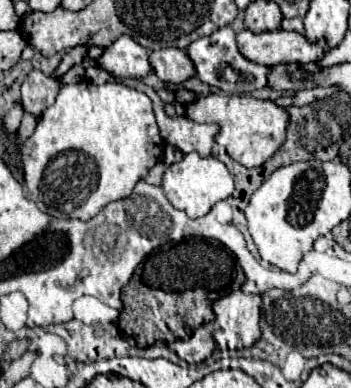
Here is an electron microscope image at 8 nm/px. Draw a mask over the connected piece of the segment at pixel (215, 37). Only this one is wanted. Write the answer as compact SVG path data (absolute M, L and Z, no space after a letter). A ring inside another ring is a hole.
M224 26L224 28L216 30L214 34L192 42L186 48L186 52L188 52L190 60L194 62L196 78L208 86L220 88L224 94L244 94L244 92L252 92L252 90L266 86L266 72L270 68L256 64L256 62L250 62L238 52L234 32L230 26Z

